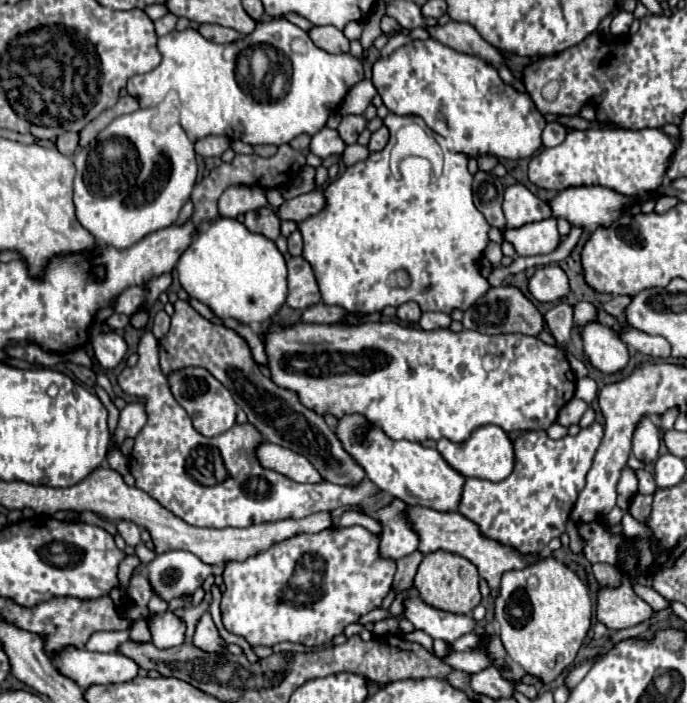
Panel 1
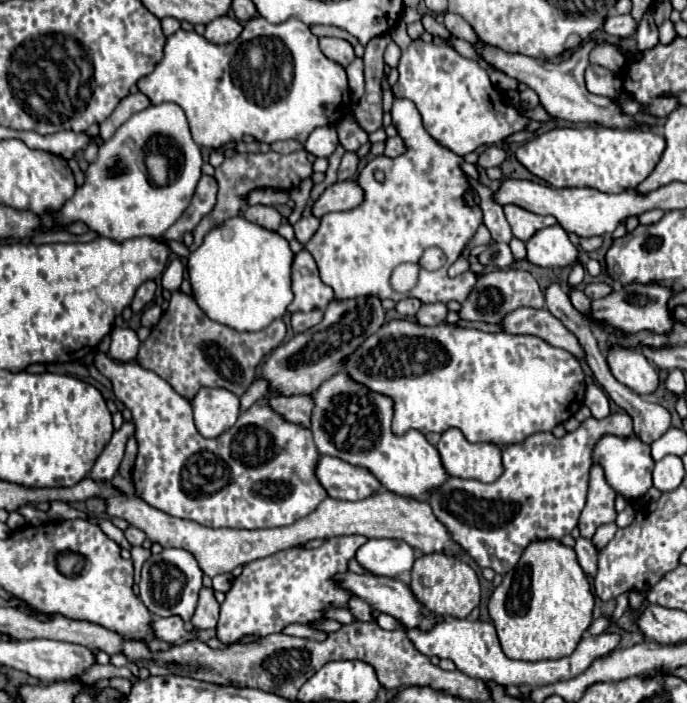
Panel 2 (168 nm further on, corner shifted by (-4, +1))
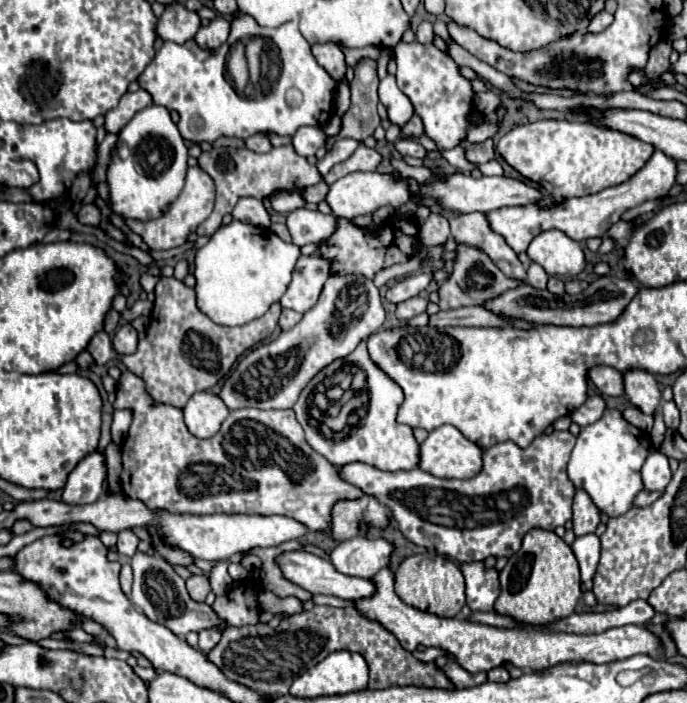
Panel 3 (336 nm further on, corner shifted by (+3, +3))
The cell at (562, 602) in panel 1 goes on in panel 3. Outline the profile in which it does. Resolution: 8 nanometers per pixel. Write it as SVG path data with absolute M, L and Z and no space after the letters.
M546 529L528 531L520 551L514 553L500 571L500 587L494 613L512 617L522 625L536 629L548 627L572 615L582 595L580 569L574 551L554 531Z

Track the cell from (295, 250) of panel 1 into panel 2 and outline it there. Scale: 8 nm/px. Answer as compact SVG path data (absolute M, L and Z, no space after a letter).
M313 215L311 217L303 217L293 225L293 229L295 229L295 237L305 245L315 235L315 231L319 229L319 219L313 217Z

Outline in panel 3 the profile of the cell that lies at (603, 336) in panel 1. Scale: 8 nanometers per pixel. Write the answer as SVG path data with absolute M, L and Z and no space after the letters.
M624 371L624 393L640 411L652 415L660 405L662 393L654 375L648 371Z

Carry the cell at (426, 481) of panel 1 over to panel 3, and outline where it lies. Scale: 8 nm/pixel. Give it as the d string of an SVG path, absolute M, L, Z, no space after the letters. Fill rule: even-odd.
M362 341L346 359L340 359L340 361L334 361L328 367L325 367L316 377L306 385L306 389L300 393L300 399L296 401L294 405L294 413L296 413L296 419L298 423L302 425L304 433L306 433L306 441L308 445L320 453L324 459L328 459L332 465L344 465L344 463L352 463L352 461L360 461L360 463L366 463L366 465L372 465L380 471L412 471L420 465L420 443L414 439L414 433L412 433L412 427L408 425L400 425L396 423L396 411L400 407L404 399L404 393L402 389L384 373L380 371L368 357L368 351L366 351L366 343ZM346 365L356 365L358 369L362 369L366 373L366 387L368 387L368 411L366 415L358 421L358 425L352 427L350 435L344 437L344 439L326 439L322 435L322 429L320 429L320 423L316 419L310 417L308 413L308 393L312 393L316 386L321 383L326 377L334 375L337 371L340 371L342 367Z

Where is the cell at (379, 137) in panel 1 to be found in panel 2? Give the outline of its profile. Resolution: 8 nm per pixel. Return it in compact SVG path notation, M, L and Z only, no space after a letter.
M399 135L387 139L387 147L385 147L385 155L387 155L387 157L397 157L397 155L403 155L405 151L407 151L405 141L403 141Z

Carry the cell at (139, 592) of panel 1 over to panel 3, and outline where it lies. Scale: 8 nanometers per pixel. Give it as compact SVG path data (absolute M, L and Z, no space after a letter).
M128 563L122 565L122 571L120 571L120 585L122 585L122 591L129 596L132 589L132 568Z

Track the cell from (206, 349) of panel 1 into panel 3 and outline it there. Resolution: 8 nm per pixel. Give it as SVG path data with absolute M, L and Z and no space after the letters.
M160 277L154 293L156 301L146 337L138 341L136 353L122 355L120 361L134 375L144 379L154 401L168 403L178 409L182 409L196 391L216 387L218 381L232 371L232 365L242 353L268 339L278 325L282 311L280 303L274 303L260 319L254 319L242 327L222 327L198 311L194 289L186 287L182 281L174 277Z

